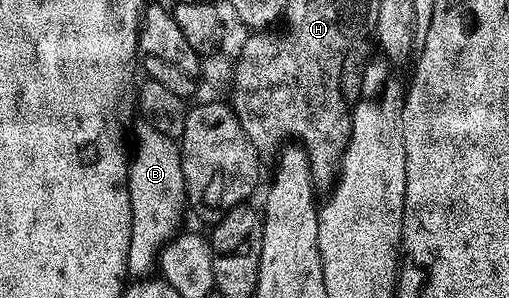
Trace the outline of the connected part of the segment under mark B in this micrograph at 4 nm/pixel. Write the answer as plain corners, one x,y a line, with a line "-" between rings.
143,124
141,128
138,146
132,149
130,178
126,188
132,207
132,235
126,268
134,279
146,279
155,272
159,253
179,232
184,221
182,212
185,214
188,209
179,142
168,135
160,135
160,131
151,125

